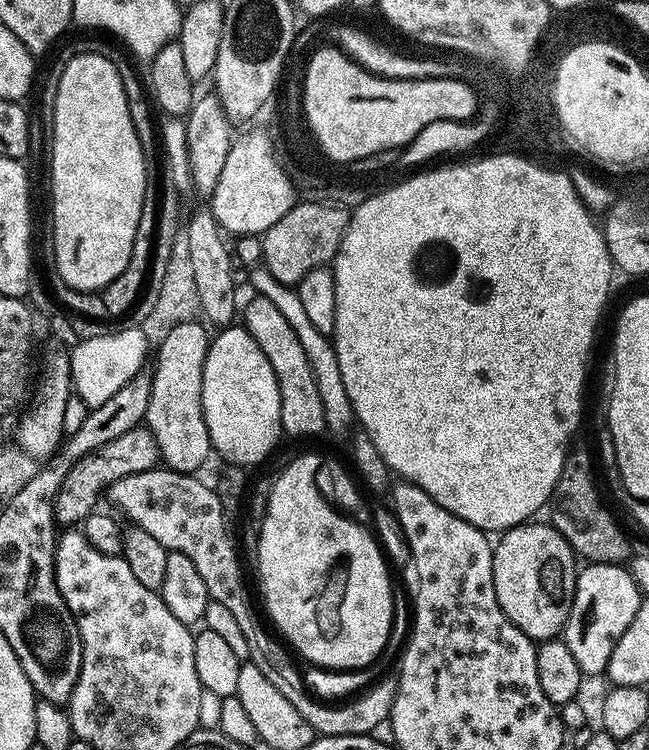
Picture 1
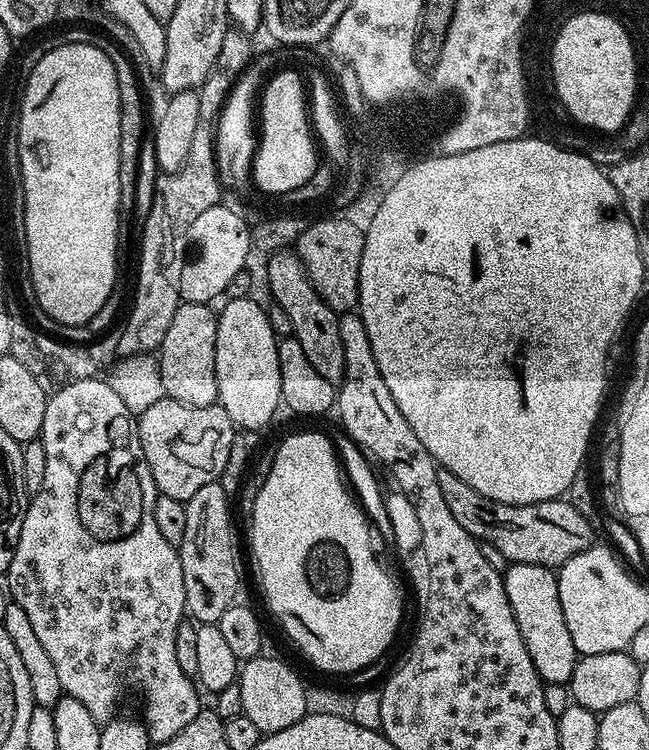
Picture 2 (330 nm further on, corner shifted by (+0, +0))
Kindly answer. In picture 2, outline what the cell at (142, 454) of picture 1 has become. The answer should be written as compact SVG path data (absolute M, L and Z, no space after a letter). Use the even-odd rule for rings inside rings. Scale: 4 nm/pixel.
M165 398L154 402L154 406L149 406L145 412L139 413L136 421L136 433L140 439L144 461L146 466L150 466L150 474L154 478L157 493L185 502L194 494L198 494L202 486L219 481L226 466L226 458L230 458L230 442L236 431L237 429L230 422L230 414L226 414L226 410L219 402L199 408Z

